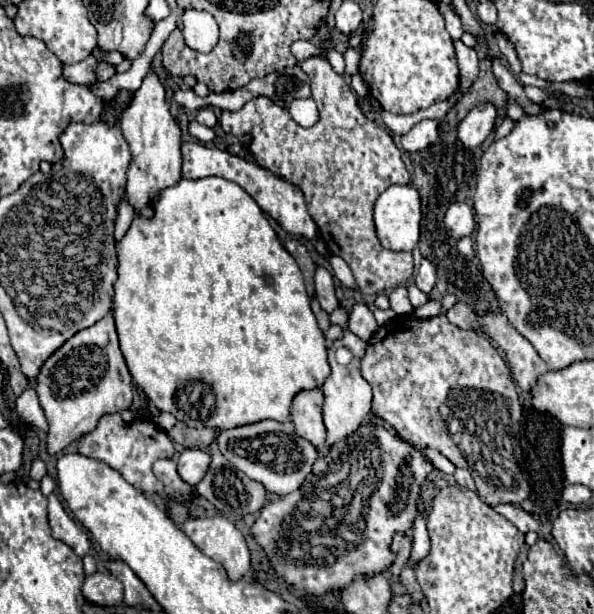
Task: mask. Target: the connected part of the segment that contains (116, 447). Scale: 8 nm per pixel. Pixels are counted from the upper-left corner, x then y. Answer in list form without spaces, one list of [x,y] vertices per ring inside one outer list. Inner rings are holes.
[[[120,414],[104,416],[98,422],[96,430],[92,430],[90,434],[86,434],[82,438],[78,450],[80,450],[80,454],[84,454],[88,458],[108,464],[110,468],[120,472],[120,476],[128,484],[132,484],[134,488],[138,488],[146,494],[162,494],[164,492],[164,484],[154,476],[152,464],[158,458],[172,458],[174,456],[174,444],[164,430],[156,428],[152,422],[132,422],[130,426],[126,426],[122,422]]]

